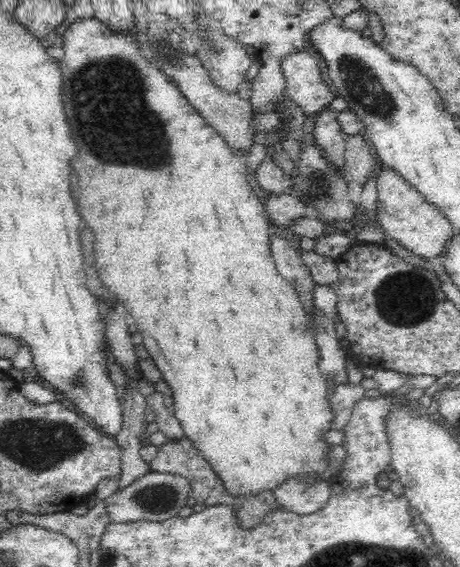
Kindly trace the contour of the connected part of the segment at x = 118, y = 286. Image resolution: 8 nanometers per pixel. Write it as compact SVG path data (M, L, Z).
M91 16L90 20L75 19L64 33L60 44L63 47L63 57L58 61L64 78L64 110L78 146L78 156L71 162L71 168L80 176L77 211L96 236L94 250L97 274L108 292L117 297L134 318L138 332L144 338L147 352L150 352L164 382L172 391L173 414L182 427L184 437L210 463L214 473L222 479L226 493L234 497L257 495L262 491L274 492L290 478L303 480L306 488L314 487L328 466L327 454L332 444L325 441L324 435L332 430L334 410L329 399L328 384L319 371L319 350L313 328L296 289L276 269L269 249L273 230L264 211L265 206L246 181L247 167L233 154L219 132L208 128L204 117L186 100L172 78L164 71L156 70L146 58L142 58L133 30L113 32L101 20L96 20L95 16Z

